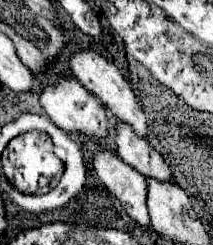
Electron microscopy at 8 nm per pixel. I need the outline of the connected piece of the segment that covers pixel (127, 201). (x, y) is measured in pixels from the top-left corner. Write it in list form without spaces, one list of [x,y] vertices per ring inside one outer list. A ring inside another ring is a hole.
[[[106,145],[94,151],[92,165],[100,183],[116,195],[126,213],[136,223],[148,227],[150,217],[146,209],[146,179],[130,165],[124,165],[124,161],[120,161],[120,155]]]

